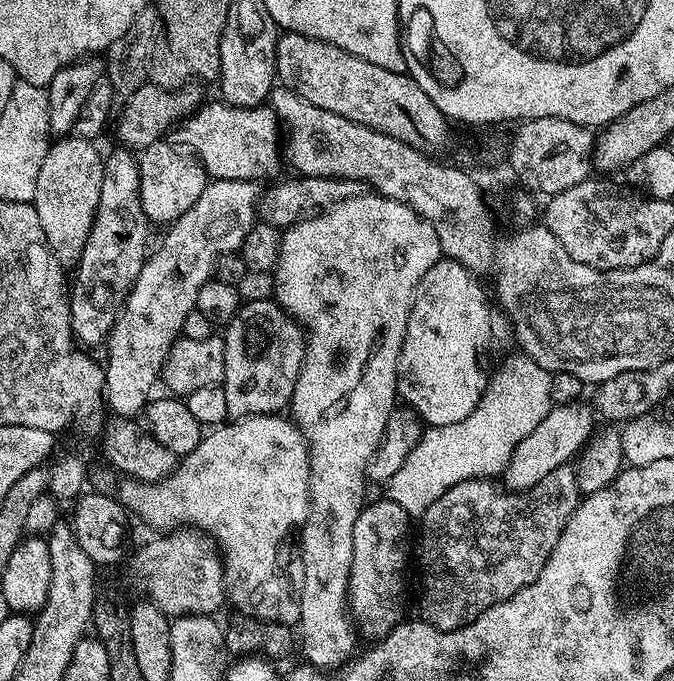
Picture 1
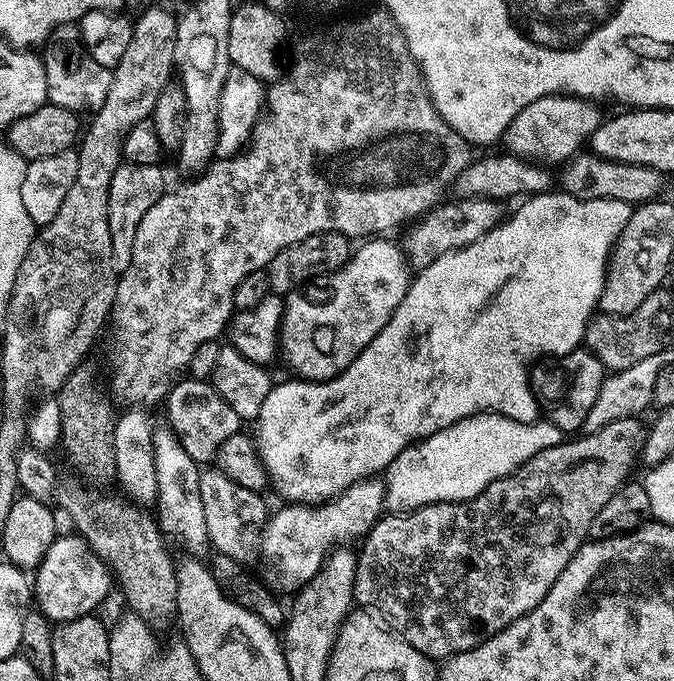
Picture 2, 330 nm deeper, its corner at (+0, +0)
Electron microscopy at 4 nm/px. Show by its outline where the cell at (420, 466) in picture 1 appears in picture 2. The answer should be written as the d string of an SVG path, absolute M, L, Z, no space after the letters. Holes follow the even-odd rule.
M479 412L473 416L438 430L438 434L427 436L411 444L386 470L384 499L389 513L413 512L427 504L469 500L490 482L518 471L534 454L550 450L562 442L558 425L547 418L534 422L514 422L497 412Z

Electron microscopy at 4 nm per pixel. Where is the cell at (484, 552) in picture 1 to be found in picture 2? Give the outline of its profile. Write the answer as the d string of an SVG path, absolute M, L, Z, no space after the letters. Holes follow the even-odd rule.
M634 416L622 418L602 426L602 430L581 435L581 440L565 439L550 450L534 454L518 471L490 482L482 494L469 500L381 515L358 548L355 603L434 662L443 662L498 634L546 598L558 574L566 570L572 555L589 539L590 522L594 522L598 510L624 487L625 476L644 445L646 428L640 422Z

